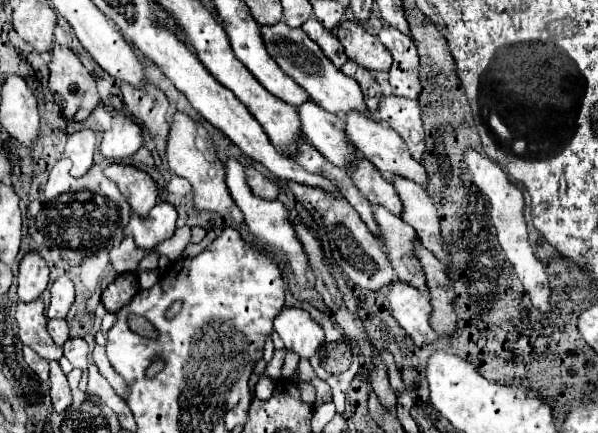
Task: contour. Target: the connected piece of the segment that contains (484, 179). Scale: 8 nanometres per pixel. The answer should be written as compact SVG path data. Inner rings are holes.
M467 150L465 152L465 164L473 176L473 184L489 196L491 200L491 218L493 218L493 224L495 224L495 230L497 230L497 240L507 256L507 260L513 264L521 284L523 284L523 290L525 294L531 298L531 304L543 314L543 316L549 316L551 314L551 302L549 302L549 296L551 296L551 288L549 288L549 280L547 280L547 274L545 274L545 268L541 264L541 260L533 254L531 246L529 246L529 240L527 240L527 224L525 224L525 218L523 218L523 192L513 184L509 182L509 178L505 176L505 172L499 168L497 162L485 158L483 154L475 152L475 150Z

